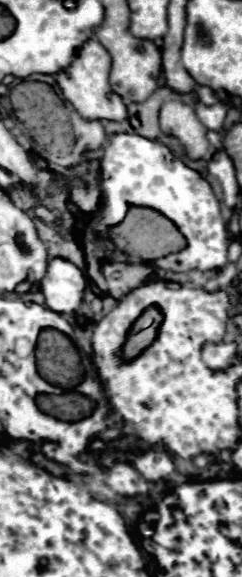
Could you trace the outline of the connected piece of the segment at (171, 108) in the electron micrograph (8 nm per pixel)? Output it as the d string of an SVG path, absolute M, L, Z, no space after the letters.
M168 101L160 107L160 129L166 135L176 137L194 161L202 159L210 149L206 139L208 129L194 115L194 107L180 101Z

